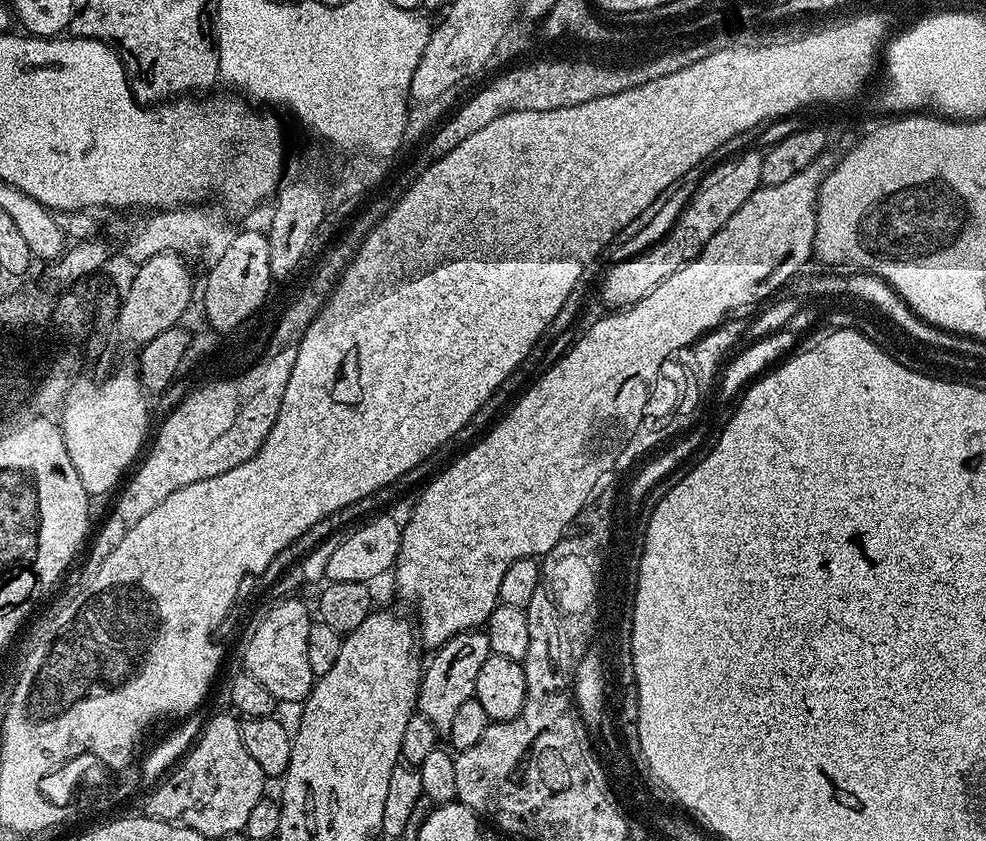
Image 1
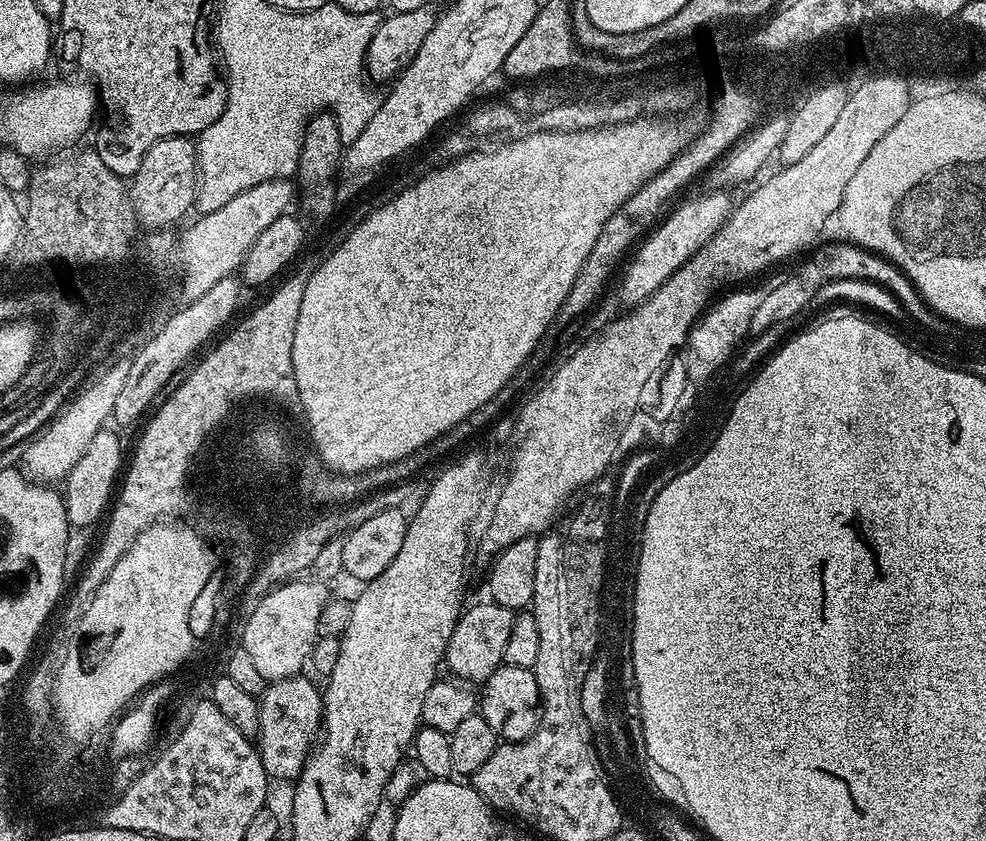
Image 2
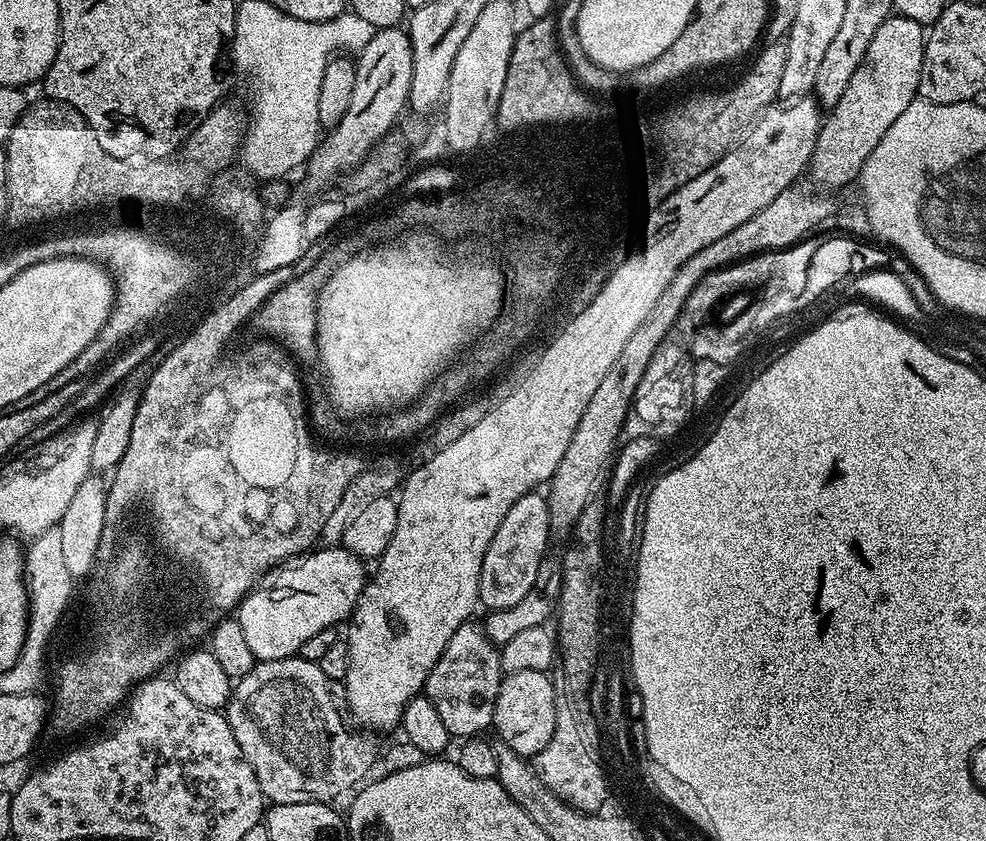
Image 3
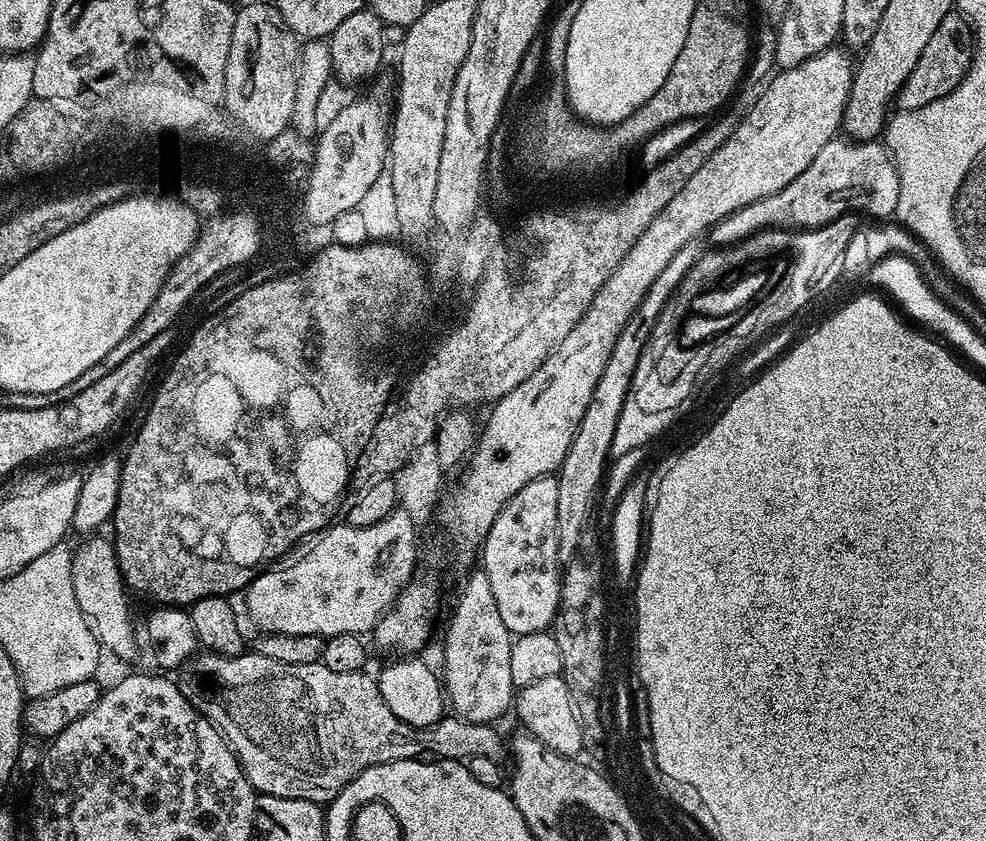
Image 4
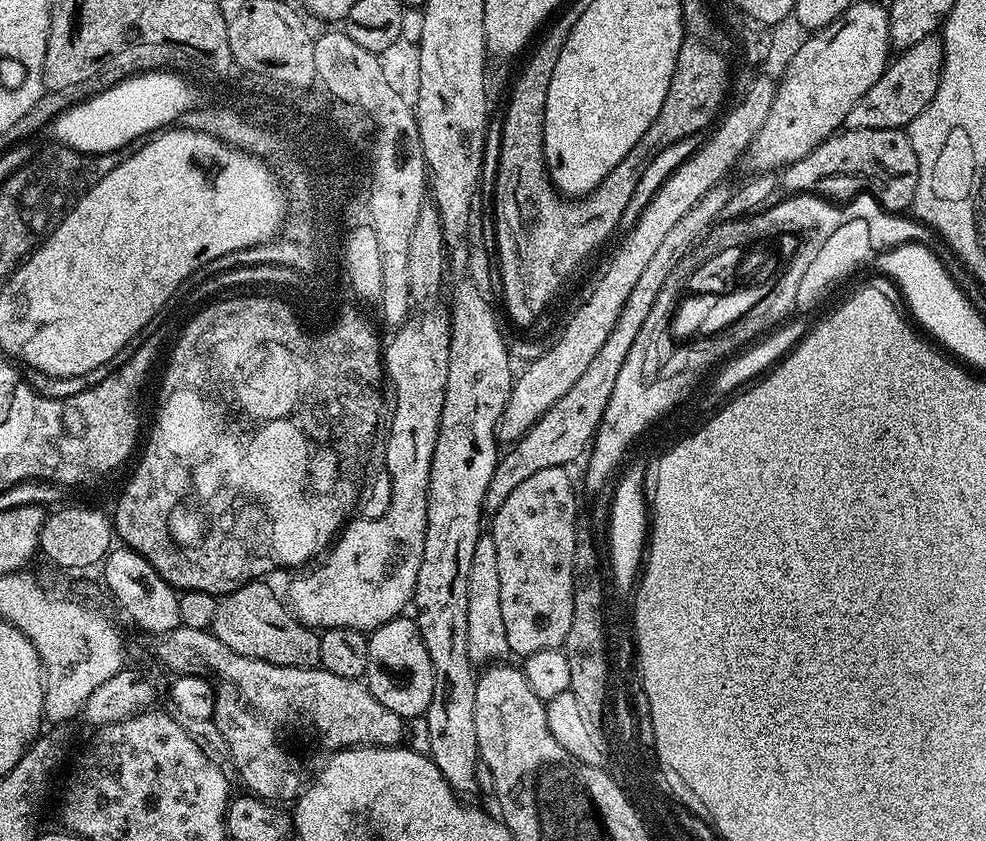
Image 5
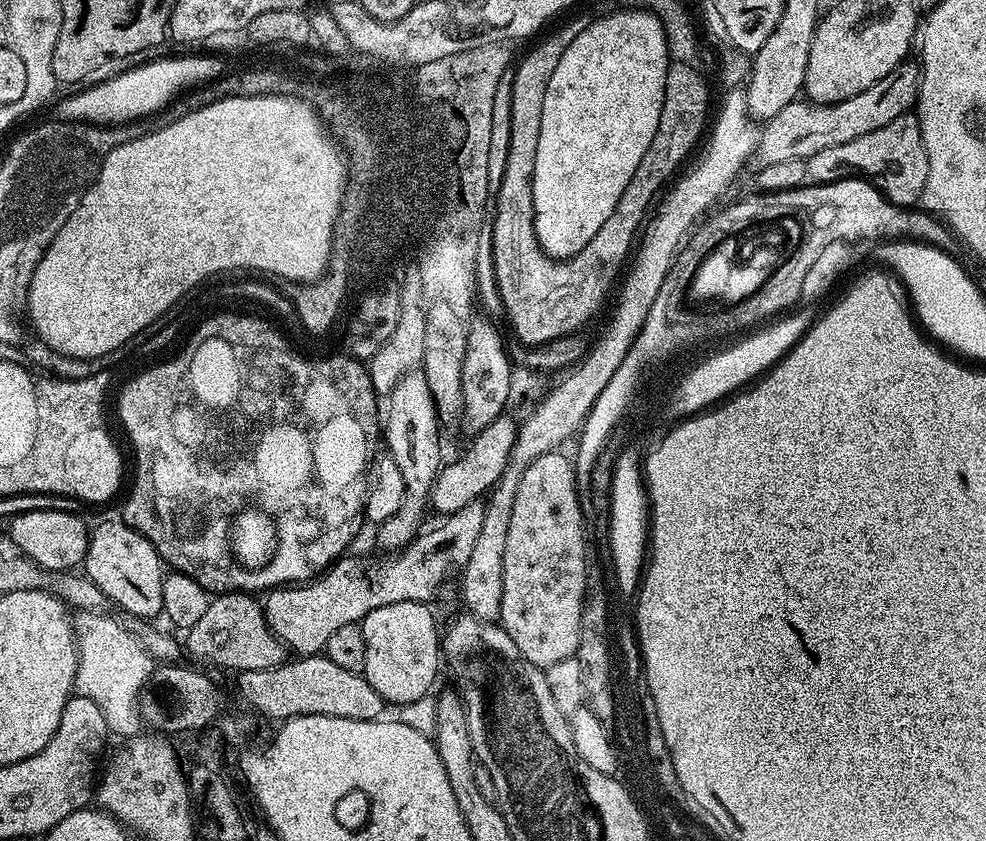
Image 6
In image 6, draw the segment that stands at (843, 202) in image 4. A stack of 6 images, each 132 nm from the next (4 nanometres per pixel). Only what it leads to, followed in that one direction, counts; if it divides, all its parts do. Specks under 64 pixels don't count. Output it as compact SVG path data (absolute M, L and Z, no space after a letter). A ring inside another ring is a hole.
M911 111L894 118L881 129L873 130L850 142L821 150L806 160L808 180L827 185L837 180L867 180L894 204L912 206L919 201L926 186L928 159L922 142L920 117Z

